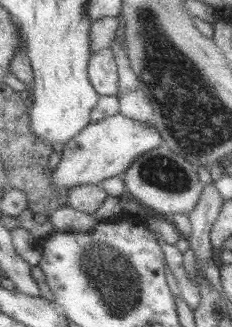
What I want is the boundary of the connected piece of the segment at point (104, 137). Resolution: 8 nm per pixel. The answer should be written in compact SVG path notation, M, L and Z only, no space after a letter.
M121 112L117 116L92 123L83 133L65 145L62 160L54 171L54 184L59 190L72 189L84 184L101 185L109 178L124 176L137 158L161 148L164 144L167 143L155 121L141 122Z

